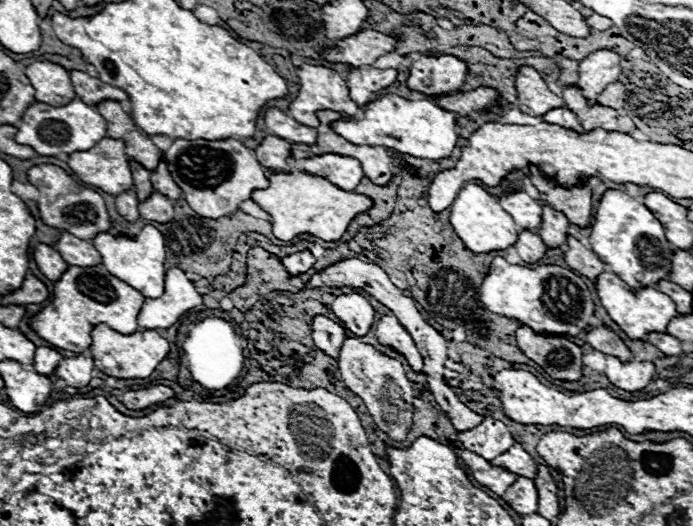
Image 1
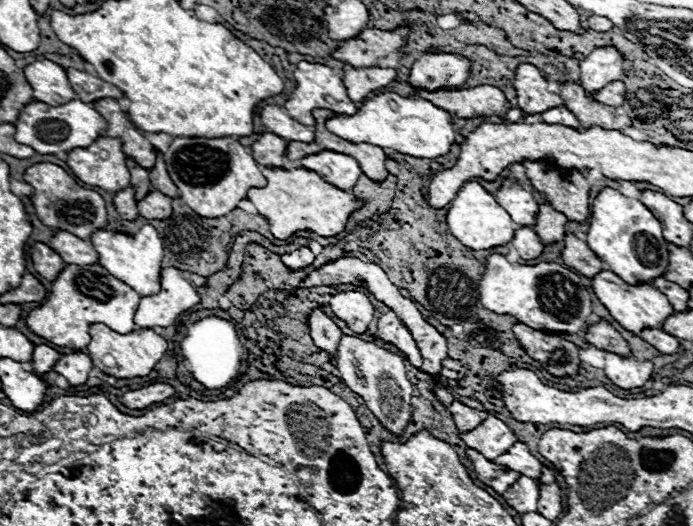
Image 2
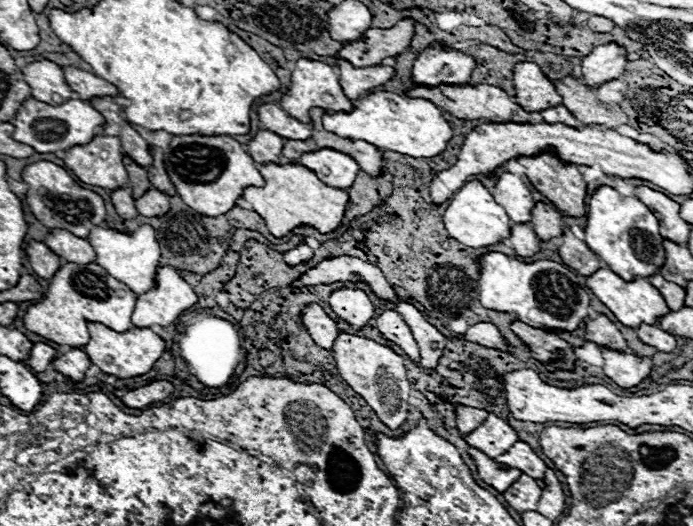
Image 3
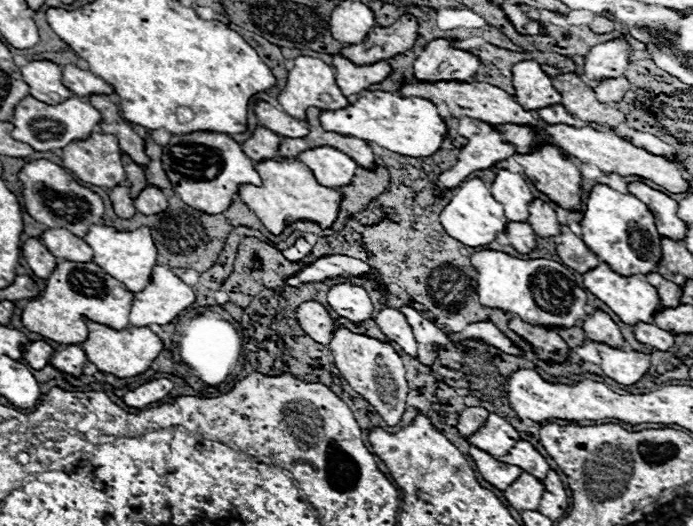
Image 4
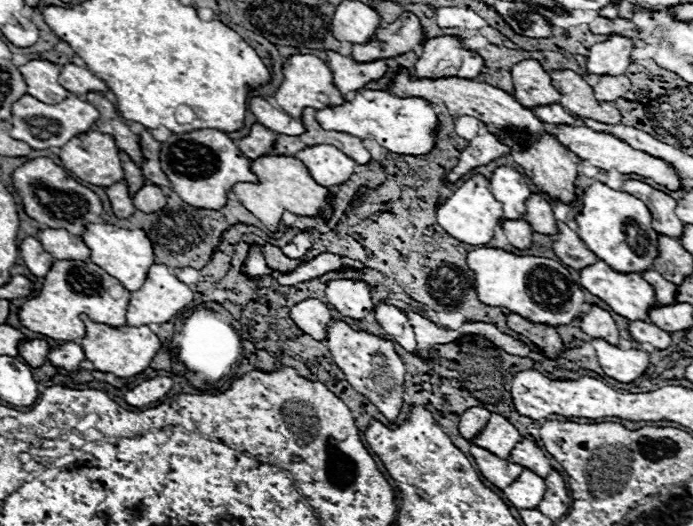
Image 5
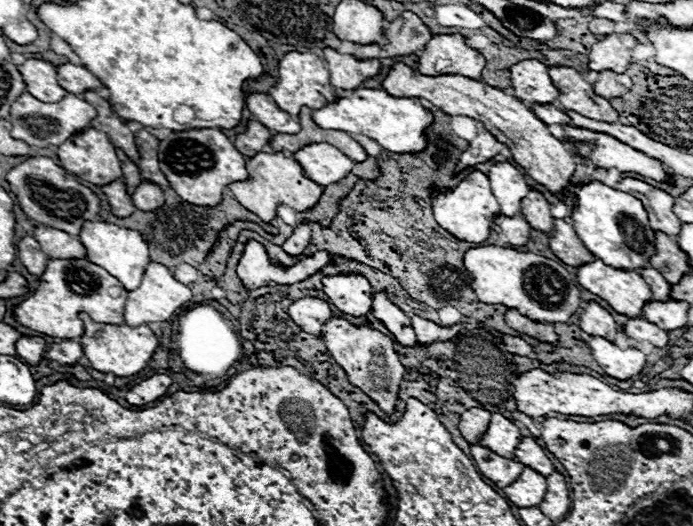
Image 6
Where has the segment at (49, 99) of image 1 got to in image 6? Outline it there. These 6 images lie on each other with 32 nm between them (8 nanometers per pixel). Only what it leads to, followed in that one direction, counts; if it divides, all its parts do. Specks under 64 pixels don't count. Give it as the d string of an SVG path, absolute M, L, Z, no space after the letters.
M30 58L18 66L22 78L26 80L26 90L42 102L58 102L66 90L56 80L56 66L44 60Z

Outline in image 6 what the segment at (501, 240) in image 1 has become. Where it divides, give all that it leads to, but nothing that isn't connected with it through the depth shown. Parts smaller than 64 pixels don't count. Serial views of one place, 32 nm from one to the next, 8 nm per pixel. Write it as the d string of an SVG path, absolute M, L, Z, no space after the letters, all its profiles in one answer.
M470 170L470 174L456 186L456 188L442 188L436 190L430 198L432 204L432 212L436 222L448 230L452 236L456 236L458 240L466 240L466 242L484 242L490 234L490 228L494 226L494 214L500 212L500 206L496 202L496 198L492 196L490 190L490 182L488 176L482 174L480 170Z

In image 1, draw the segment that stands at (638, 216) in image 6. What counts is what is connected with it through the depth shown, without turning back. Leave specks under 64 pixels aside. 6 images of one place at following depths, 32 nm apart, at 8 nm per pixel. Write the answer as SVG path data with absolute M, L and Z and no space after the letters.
M606 190L602 194L592 214L588 242L598 258L602 258L604 264L608 264L608 268L632 288L654 286L658 280L668 278L672 244L666 240L662 224L644 204L626 196L624 192Z

